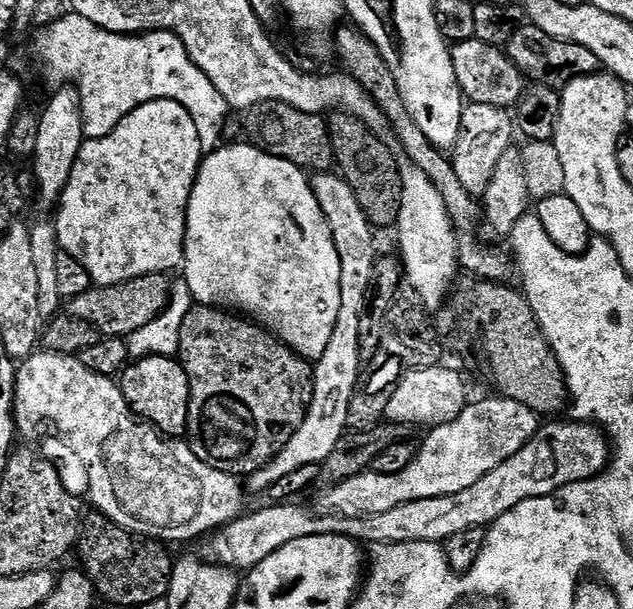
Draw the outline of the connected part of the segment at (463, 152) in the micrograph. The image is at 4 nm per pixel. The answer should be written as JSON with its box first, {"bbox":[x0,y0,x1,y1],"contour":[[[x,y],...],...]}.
{"bbox":[450,103,514,197],"contour":[[[468,103],[465,106],[460,118],[460,136],[456,146],[451,148],[450,160],[459,181],[472,197],[483,196],[498,161],[509,154],[508,146],[512,143],[512,133],[514,135],[514,119],[505,108],[495,107],[494,105],[478,105],[477,103]]]}

